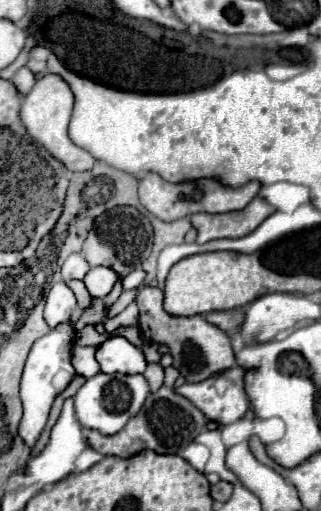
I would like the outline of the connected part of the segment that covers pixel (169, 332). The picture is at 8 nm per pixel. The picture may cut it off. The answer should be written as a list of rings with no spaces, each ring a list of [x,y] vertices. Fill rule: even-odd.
[[[141,288],[135,302],[139,304],[141,334],[145,336],[145,340],[157,342],[169,348],[169,354],[173,356],[173,368],[177,368],[187,382],[203,382],[209,376],[235,366],[235,352],[231,348],[229,336],[217,326],[209,324],[203,316],[179,318],[179,316],[167,314],[163,310],[163,294],[159,288]]]

